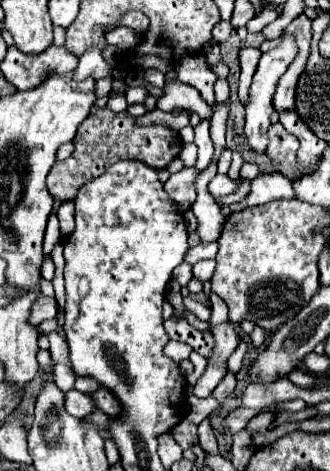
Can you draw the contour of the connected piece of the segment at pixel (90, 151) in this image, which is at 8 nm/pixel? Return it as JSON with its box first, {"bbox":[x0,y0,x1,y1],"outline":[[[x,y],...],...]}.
{"bbox":[47,109,181,201],"outline":[[[93,109],[91,115],[79,125],[79,131],[73,139],[75,151],[69,159],[59,161],[51,167],[49,175],[47,175],[47,187],[53,195],[53,199],[57,201],[67,201],[67,199],[75,199],[79,187],[99,175],[103,175],[103,171],[107,167],[111,167],[111,163],[123,161],[123,159],[135,159],[135,161],[143,161],[145,165],[153,167],[153,169],[163,169],[171,163],[171,159],[175,159],[181,151],[181,137],[163,125],[149,125],[149,127],[137,127],[135,121],[127,115],[127,113],[115,113],[105,109]]]}

